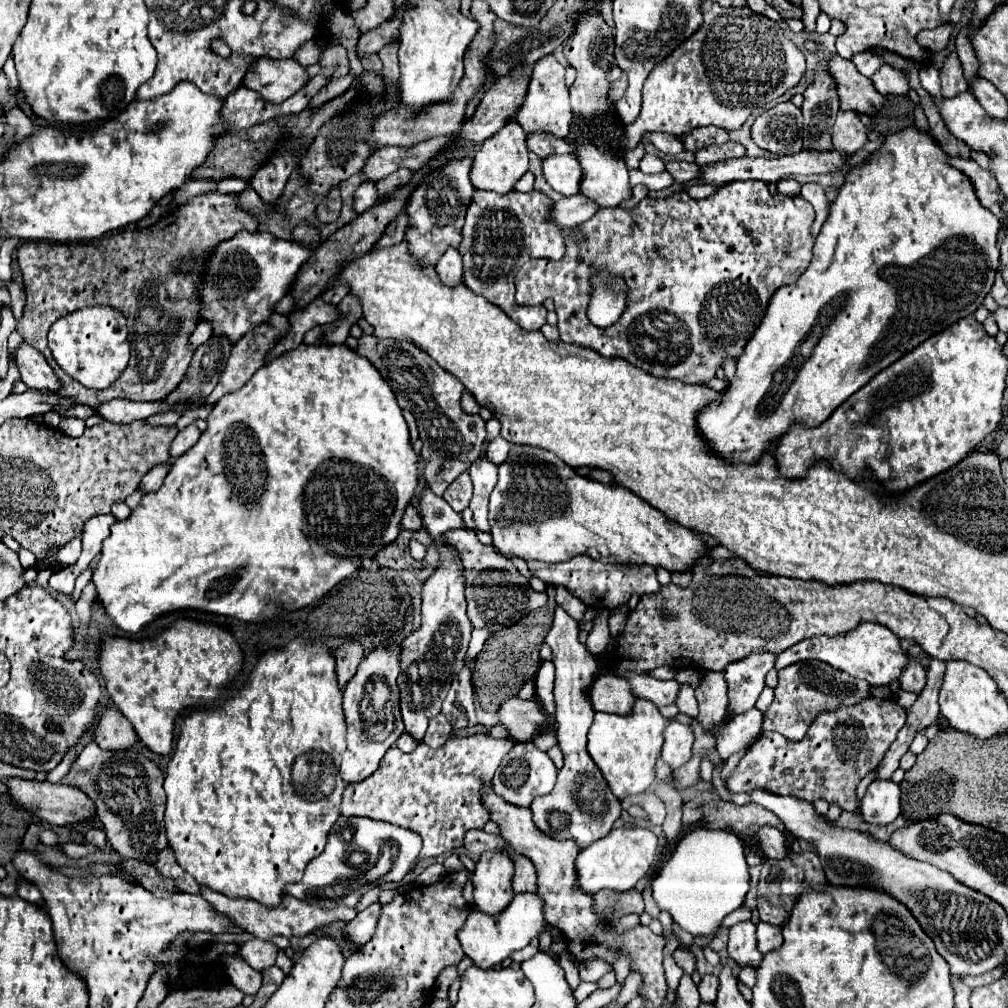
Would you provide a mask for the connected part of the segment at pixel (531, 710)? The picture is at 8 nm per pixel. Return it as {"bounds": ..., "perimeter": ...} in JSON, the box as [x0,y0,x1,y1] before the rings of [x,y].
{"bounds":[498,696,548,742],"perimeter":[[[514,696],[502,704],[498,716],[500,722],[508,728],[510,736],[520,742],[532,740],[532,736],[536,736],[548,722],[548,714],[544,714],[536,698],[522,700]]]}

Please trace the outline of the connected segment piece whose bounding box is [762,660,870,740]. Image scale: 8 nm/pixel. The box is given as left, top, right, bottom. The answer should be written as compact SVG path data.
M804 660L778 670L778 686L774 690L772 704L764 714L762 730L778 732L788 740L802 740L818 714L836 710L842 704L852 706L866 698L870 698L870 684L866 680L852 678L850 674L836 670L820 660Z

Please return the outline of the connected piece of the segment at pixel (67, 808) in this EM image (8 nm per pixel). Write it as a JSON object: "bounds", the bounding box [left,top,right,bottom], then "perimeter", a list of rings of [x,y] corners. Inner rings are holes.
{"bounds":[6,778,96,826],"perimeter":[[[10,778],[6,780],[12,798],[22,804],[32,816],[38,820],[44,820],[52,826],[66,826],[74,822],[86,822],[94,820],[96,816],[96,806],[94,802],[78,788],[64,786],[64,784],[50,784],[50,782],[34,782],[34,780],[20,780],[20,778]]]}

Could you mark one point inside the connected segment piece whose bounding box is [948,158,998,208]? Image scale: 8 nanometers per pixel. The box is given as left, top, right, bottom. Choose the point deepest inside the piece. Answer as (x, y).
(984, 184)

